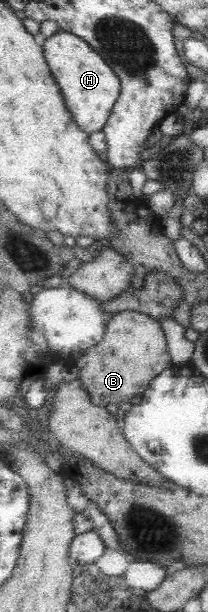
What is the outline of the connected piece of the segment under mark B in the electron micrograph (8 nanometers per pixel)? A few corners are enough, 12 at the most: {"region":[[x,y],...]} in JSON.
{"region":[[110,315],[71,370],[101,406],[128,402],[171,367],[163,325]]}

